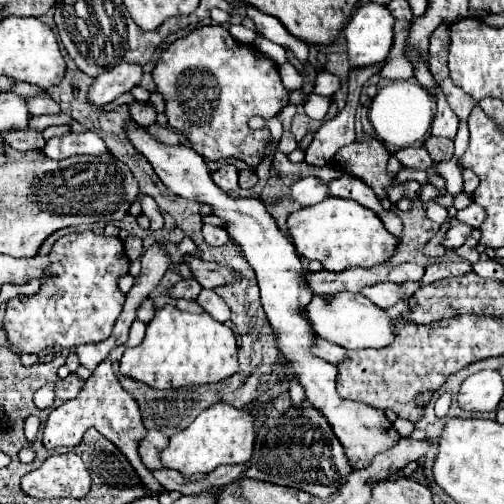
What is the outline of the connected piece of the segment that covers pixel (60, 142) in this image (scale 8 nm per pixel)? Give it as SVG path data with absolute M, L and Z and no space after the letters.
M87 130L83 134L65 134L61 138L51 138L43 152L53 160L63 160L79 154L103 156L103 152L107 152L107 146L95 132Z

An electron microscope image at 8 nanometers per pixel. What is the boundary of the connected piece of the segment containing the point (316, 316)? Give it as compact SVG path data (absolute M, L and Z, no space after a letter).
M339 292L331 300L313 296L311 304L307 306L307 318L311 320L313 330L319 338L349 350L383 348L391 344L391 340L395 338L395 324L397 320L401 320L401 316L391 318L385 308L379 308L371 304L371 300L363 298L361 294L351 294L351 292Z

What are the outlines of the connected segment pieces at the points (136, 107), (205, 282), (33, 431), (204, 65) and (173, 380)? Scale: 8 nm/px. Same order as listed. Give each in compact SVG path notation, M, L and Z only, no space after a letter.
M133 102L131 104L131 114L133 114L133 120L139 124L139 126L151 126L155 124L155 110L149 106L149 104L141 104L141 102Z
M185 256L183 260L189 268L193 278L203 286L203 288L215 288L221 284L229 284L235 280L235 272L231 268L225 268L215 262L205 262L197 256Z
M29 416L25 420L25 438L27 440L35 440L37 432L39 432L39 424L41 424L41 420L37 416Z
M203 26L193 30L185 38L175 40L159 58L155 66L155 86L165 98L165 114L169 118L169 126L187 134L191 148L201 154L205 160L219 160L227 156L235 156L249 166L257 166L265 154L267 144L271 142L271 134L267 128L251 130L249 120L253 116L271 118L275 116L289 98L289 92L283 88L277 64L261 54L251 44L241 44L233 40L225 26Z
M165 304L147 324L145 338L139 346L127 348L121 358L121 374L145 382L151 388L183 388L193 384L219 382L239 370L235 334L227 324L215 322L209 314L181 312Z

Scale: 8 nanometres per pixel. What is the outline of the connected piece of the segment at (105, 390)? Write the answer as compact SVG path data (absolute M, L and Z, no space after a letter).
M105 360L103 364L99 364L93 374L85 380L85 386L81 388L81 392L77 394L77 398L65 400L61 402L61 406L57 406L47 420L47 428L43 434L43 444L47 448L73 448L75 444L79 444L79 440L83 438L85 430L95 426L107 440L111 440L131 462L131 466L135 468L135 472L139 474L141 482L149 488L149 490L159 490L161 484L153 478L153 474L145 468L145 464L141 462L139 454L137 454L137 446L143 438L143 434L147 432L143 428L143 420L141 420L141 412L139 412L139 404L135 404L135 398L123 390L123 386L119 384L117 374L111 368L111 362Z

